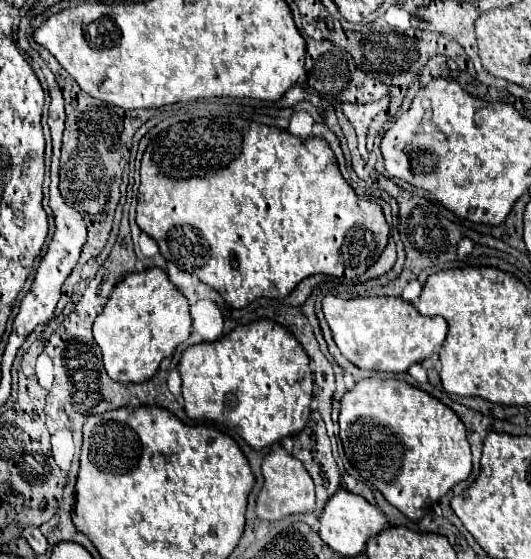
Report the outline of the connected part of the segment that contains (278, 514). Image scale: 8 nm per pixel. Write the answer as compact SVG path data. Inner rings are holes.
M276 448L264 458L262 474L264 474L264 490L258 494L256 500L256 514L260 516L260 520L278 522L284 516L314 510L314 482L304 464L292 454L288 454L284 448Z

